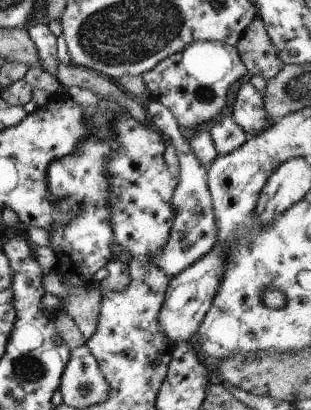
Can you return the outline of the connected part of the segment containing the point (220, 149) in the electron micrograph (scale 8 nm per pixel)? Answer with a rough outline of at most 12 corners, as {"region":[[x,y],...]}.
{"region":[[230,117],[207,126],[216,155],[224,156],[247,140]]}

